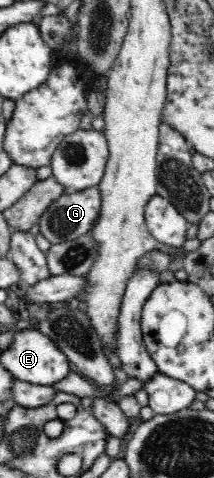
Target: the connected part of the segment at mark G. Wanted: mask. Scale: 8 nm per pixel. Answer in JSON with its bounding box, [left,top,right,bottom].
[37,185,101,245]

